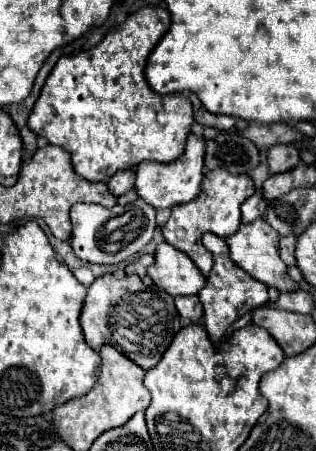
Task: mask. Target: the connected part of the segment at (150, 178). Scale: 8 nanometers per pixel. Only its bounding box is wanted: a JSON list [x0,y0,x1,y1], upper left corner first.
[135,134,205,210]

